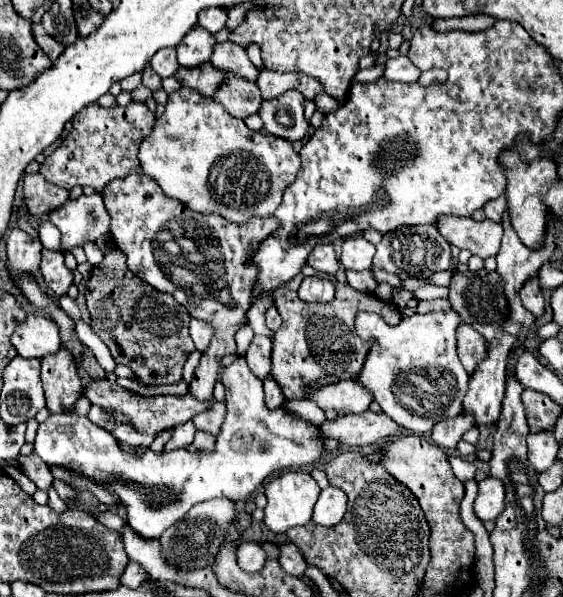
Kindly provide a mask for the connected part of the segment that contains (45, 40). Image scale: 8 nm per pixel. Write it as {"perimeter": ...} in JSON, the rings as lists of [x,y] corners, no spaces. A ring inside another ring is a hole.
{"perimeter":[[[34,23],[34,25],[32,25],[32,33],[34,33],[34,39],[36,39],[38,47],[40,47],[52,61],[56,61],[58,55],[64,51],[64,45],[60,45],[58,41],[54,41],[54,39],[44,31],[44,27],[42,27],[40,23]]]}

